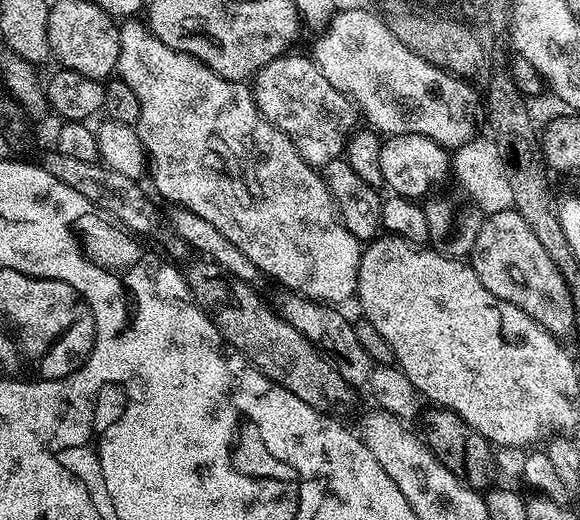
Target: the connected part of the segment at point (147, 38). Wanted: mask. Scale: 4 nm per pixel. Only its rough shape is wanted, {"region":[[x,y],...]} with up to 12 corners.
{"region":[[119,25],[169,205],[333,306],[362,241],[247,83]]}

